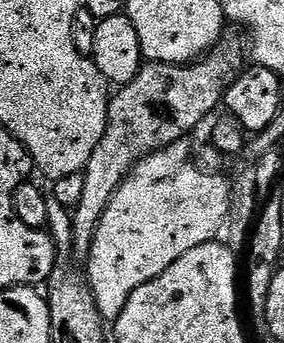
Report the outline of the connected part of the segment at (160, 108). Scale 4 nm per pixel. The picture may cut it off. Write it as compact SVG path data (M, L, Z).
M231 35L224 36L217 48L206 54L202 59L185 65L160 65L158 63L144 64L139 74L122 86L119 93L107 102L107 126L105 135L101 135L101 143L97 143L97 151L93 151L86 169L83 170L85 187L81 190L81 199L73 207L71 226L75 240L74 252L86 255L91 252L91 244L96 236L97 227L101 223L101 215L105 215L105 207L113 199L117 187L134 169L138 161L143 160L148 153L169 147L173 143L190 138L190 133L214 111L223 105L223 96L245 68L245 45Z

